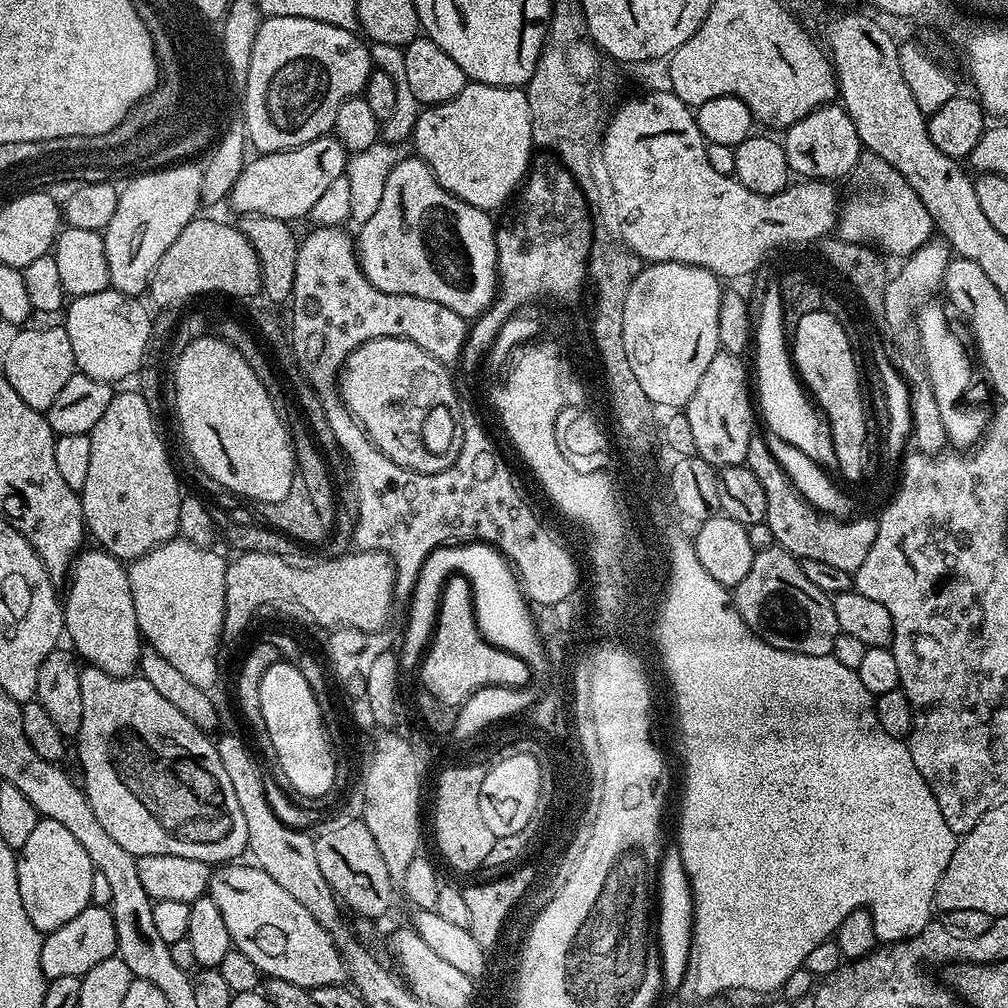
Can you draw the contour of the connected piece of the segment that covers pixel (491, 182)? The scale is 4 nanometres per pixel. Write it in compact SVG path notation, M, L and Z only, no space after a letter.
M469 82L454 98L423 109L412 128L412 140L416 143L415 155L426 162L434 178L446 191L462 202L491 213L500 208L523 185L528 165L534 159L534 145L530 134L530 102L523 87L503 88L489 84Z

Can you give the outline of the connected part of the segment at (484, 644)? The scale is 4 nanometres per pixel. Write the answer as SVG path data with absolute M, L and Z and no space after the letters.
M453 574L444 583L435 631L419 665L418 679L427 685L430 696L439 703L451 706L463 706L475 692L482 691L483 688L512 689L529 683L529 666L524 658L515 652L503 652L484 639L476 625L472 588L464 576Z

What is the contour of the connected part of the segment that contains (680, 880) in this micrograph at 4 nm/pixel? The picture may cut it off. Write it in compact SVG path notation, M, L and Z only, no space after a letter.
M668 843L663 847L660 864L657 868L658 920L654 922L656 945L660 952L661 981L663 987L676 992L685 976L687 978L692 961L692 922L693 910L692 887L685 872L685 864L679 845Z

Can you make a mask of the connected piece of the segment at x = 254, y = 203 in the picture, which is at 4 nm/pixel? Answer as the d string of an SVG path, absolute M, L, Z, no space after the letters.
M335 135L319 136L297 148L287 148L285 152L265 152L249 159L244 169L238 174L237 181L233 183L230 203L236 214L255 214L269 216L279 220L296 222L299 216L307 217L316 202L326 193L330 184L344 175L344 167L348 165L349 153L344 151L340 141Z

